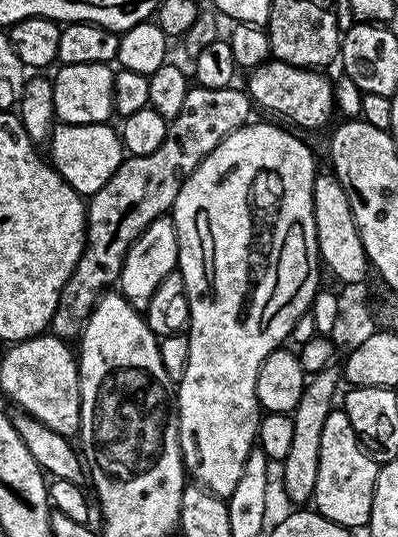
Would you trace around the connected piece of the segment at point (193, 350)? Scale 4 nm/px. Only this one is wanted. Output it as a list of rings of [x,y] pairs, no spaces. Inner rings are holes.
[[[250,121],[245,126],[235,129],[226,139],[223,140],[213,152],[211,152],[204,161],[199,165],[199,169],[195,169],[195,173],[191,173],[191,177],[187,177],[187,181],[183,185],[183,189],[179,189],[179,197],[175,197],[175,205],[171,212],[171,218],[175,229],[177,230],[177,266],[180,270],[183,281],[187,285],[187,297],[189,298],[189,325],[187,334],[189,337],[189,356],[187,357],[187,369],[183,373],[181,382],[175,387],[175,406],[177,409],[177,432],[179,433],[179,445],[181,446],[181,460],[185,463],[185,469],[188,478],[194,484],[206,487],[212,495],[220,495],[228,497],[231,493],[235,493],[235,485],[239,485],[239,477],[243,477],[243,465],[247,461],[250,451],[254,450],[255,440],[257,437],[257,425],[259,422],[259,404],[257,402],[257,378],[259,377],[259,369],[263,365],[263,361],[273,351],[278,350],[290,338],[292,327],[299,317],[308,312],[313,306],[313,299],[317,296],[319,284],[317,278],[320,277],[322,268],[319,266],[319,252],[317,249],[317,230],[315,229],[315,217],[313,216],[313,181],[315,178],[315,170],[313,171],[313,155],[309,152],[309,147],[301,139],[296,139],[292,135],[292,130],[284,131],[281,127],[276,127],[273,123],[256,123]]]

